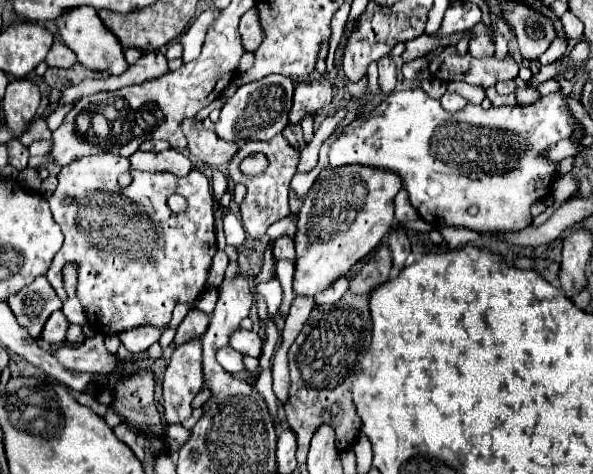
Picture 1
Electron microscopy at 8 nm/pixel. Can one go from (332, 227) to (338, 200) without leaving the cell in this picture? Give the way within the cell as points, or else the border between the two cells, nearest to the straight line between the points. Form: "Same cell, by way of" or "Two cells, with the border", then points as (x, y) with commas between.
Same cell, by way of (335, 214)

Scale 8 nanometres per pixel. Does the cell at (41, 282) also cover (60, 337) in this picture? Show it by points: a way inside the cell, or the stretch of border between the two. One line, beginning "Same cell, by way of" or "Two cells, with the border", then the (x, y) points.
Two cells, with the border (41, 338), (45, 324), (48, 322), (50, 315), (52, 315), (54, 311), (61, 310)

